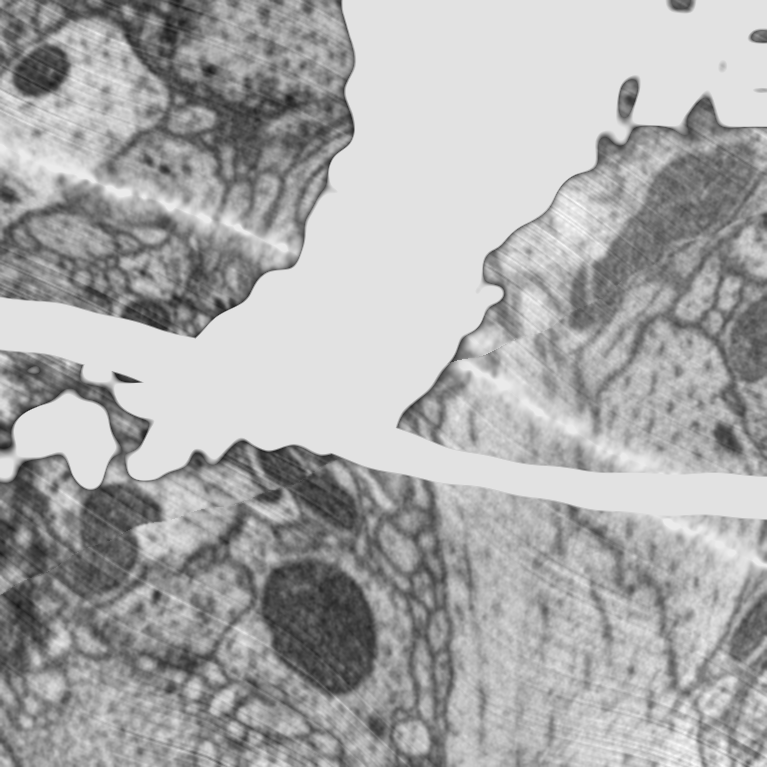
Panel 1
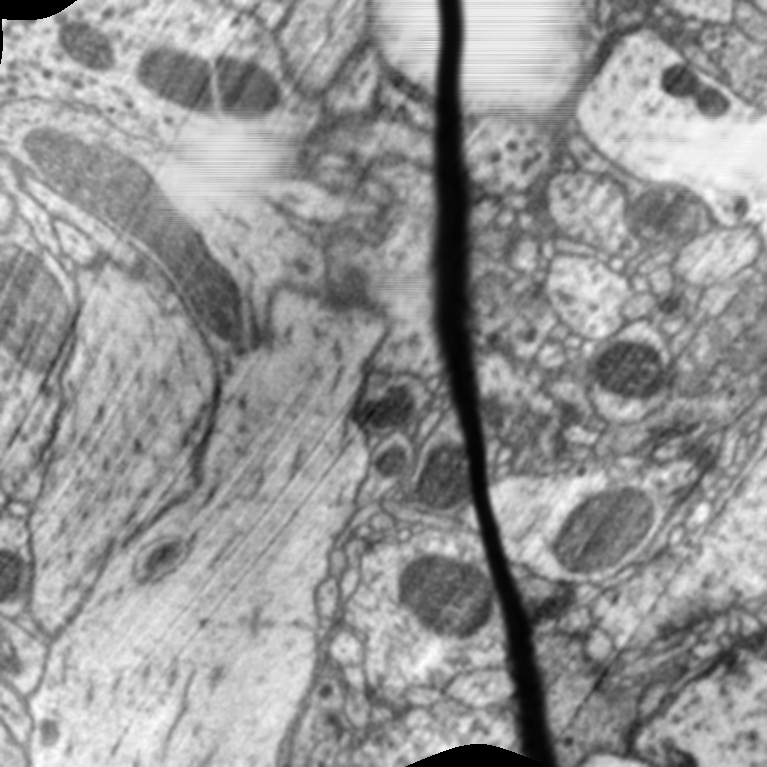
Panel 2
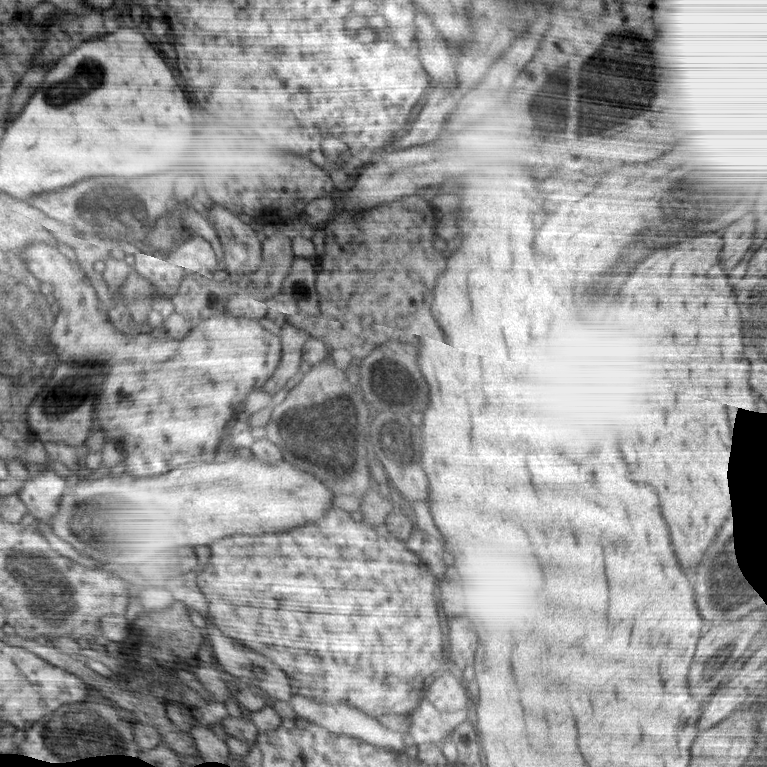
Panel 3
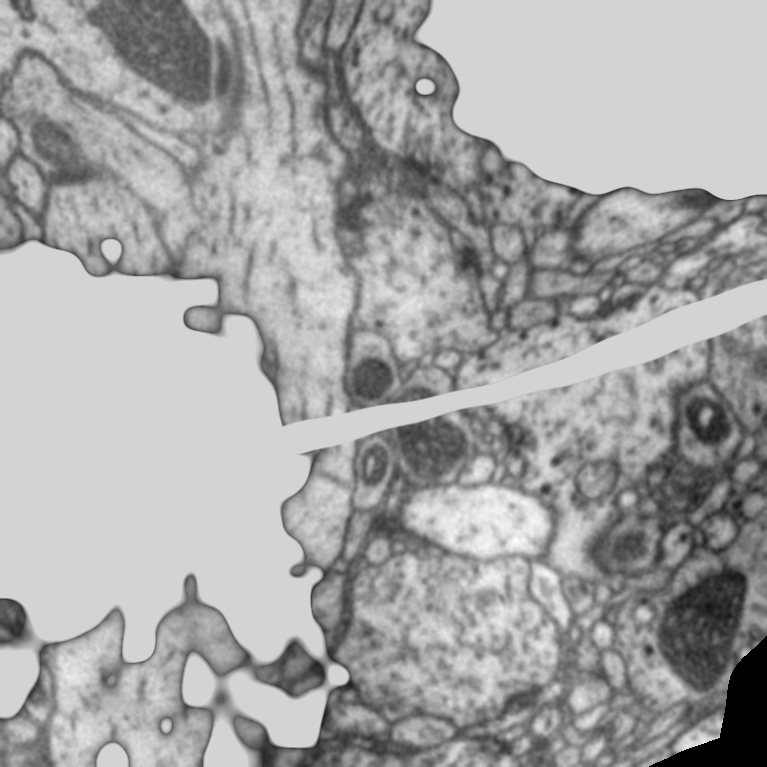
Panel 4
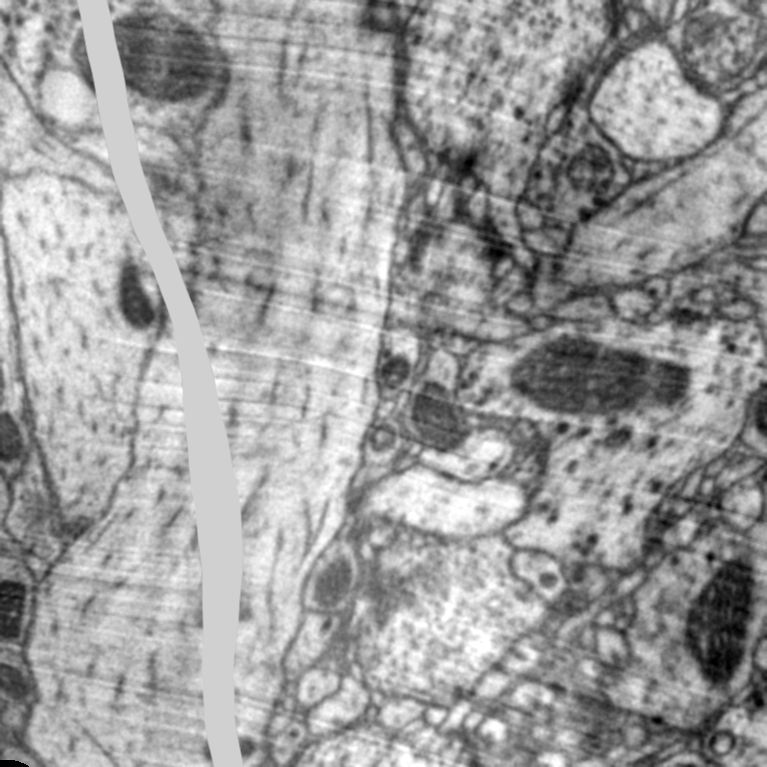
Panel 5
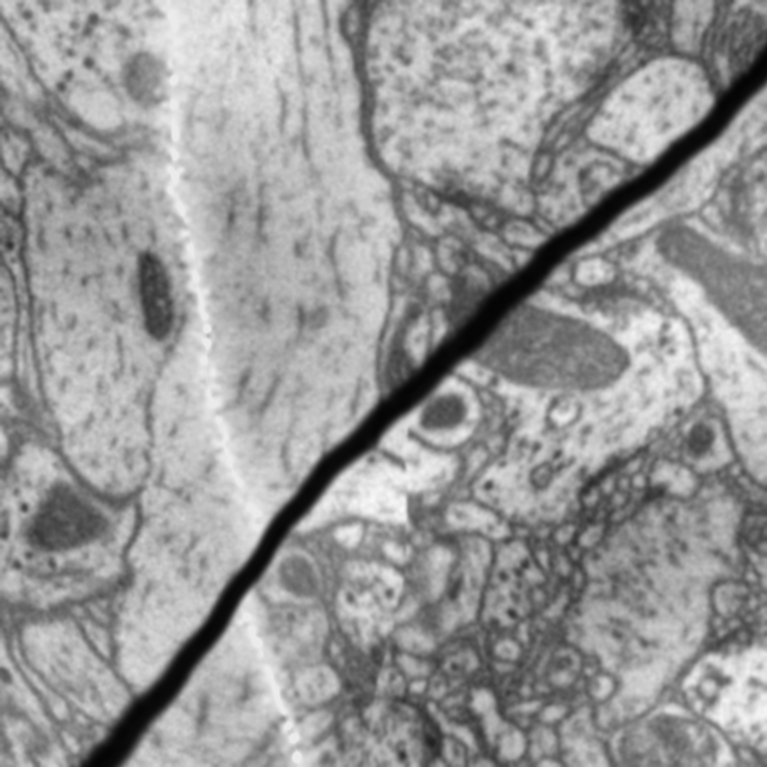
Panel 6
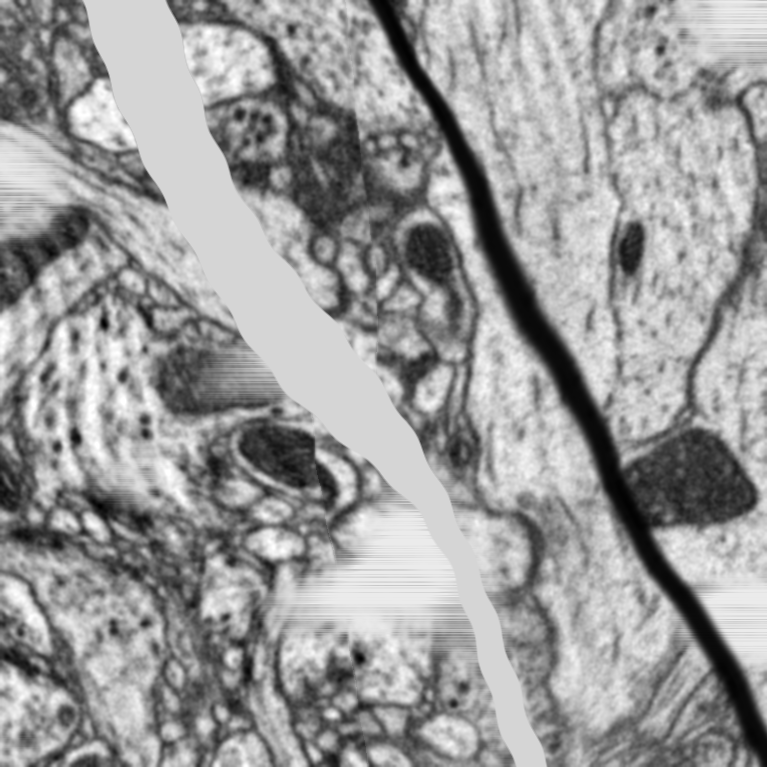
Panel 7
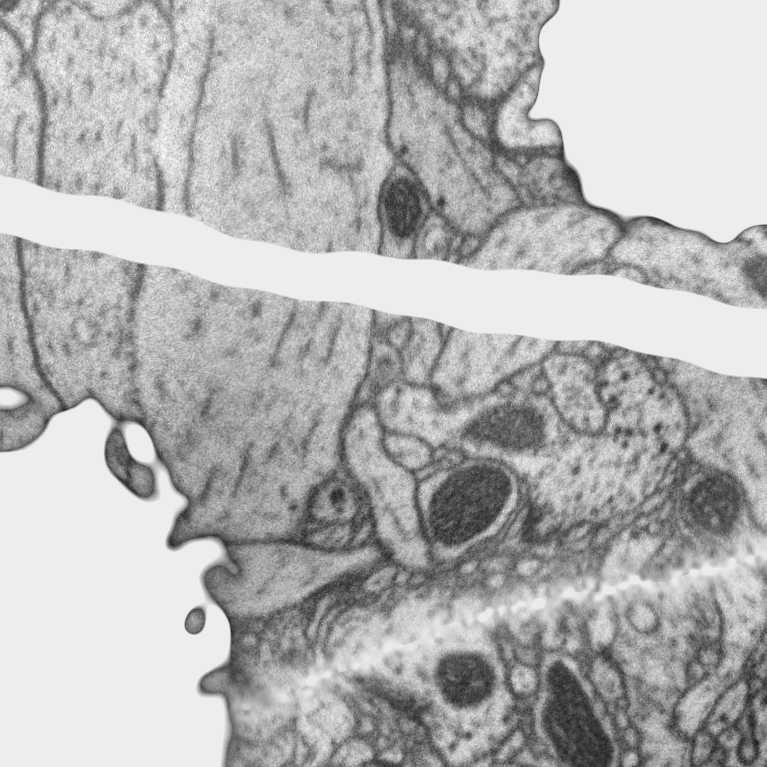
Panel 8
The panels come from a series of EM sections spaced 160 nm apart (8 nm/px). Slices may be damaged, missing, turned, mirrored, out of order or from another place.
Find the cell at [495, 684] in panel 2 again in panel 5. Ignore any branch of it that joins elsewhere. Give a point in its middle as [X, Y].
[395, 714]

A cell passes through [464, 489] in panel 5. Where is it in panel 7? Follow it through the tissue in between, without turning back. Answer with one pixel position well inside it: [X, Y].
[495, 555]

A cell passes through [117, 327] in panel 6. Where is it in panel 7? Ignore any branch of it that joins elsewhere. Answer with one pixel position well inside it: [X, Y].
[687, 175]

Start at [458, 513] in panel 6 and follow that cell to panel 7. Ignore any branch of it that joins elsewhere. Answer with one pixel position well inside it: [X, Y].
[275, 545]

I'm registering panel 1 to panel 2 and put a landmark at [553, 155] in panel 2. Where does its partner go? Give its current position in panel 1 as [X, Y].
[211, 143]

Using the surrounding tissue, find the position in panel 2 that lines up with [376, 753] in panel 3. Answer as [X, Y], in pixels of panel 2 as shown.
[413, 720]

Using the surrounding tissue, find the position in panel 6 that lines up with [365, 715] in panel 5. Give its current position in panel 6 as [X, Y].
[360, 713]

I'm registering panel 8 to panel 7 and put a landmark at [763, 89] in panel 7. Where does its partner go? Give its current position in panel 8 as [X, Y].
[13, 41]

